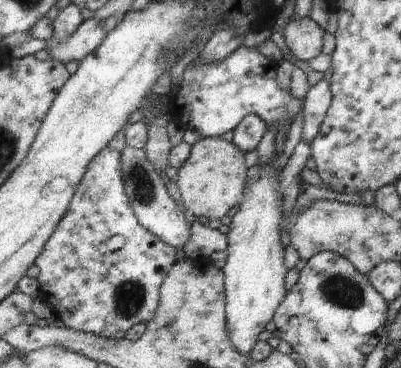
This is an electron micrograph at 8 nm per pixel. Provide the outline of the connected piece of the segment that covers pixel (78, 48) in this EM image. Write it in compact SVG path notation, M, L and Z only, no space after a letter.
M86 17L73 36L69 36L67 40L50 38L46 41L45 48L51 59L59 60L65 64L71 60L77 60L80 63L103 44L106 36L103 20Z

